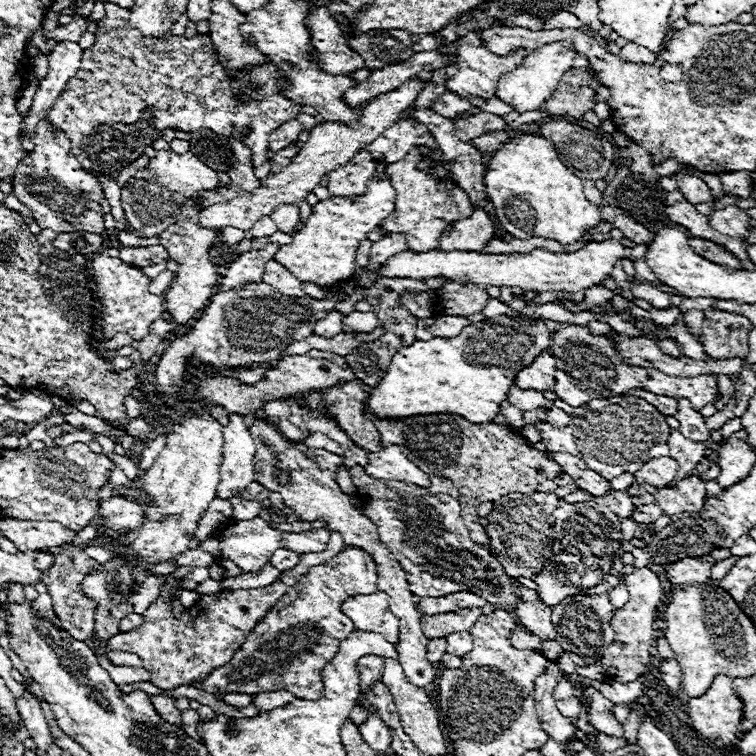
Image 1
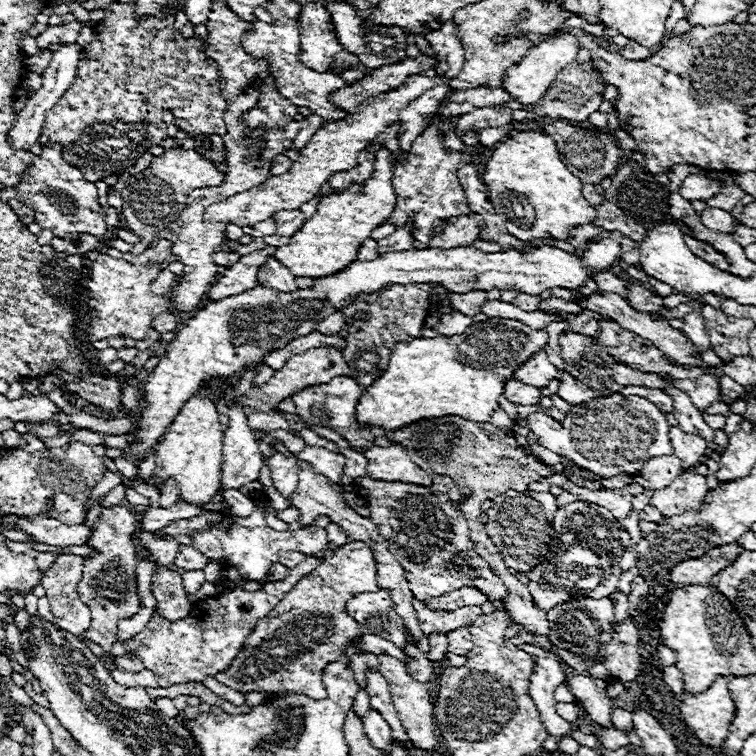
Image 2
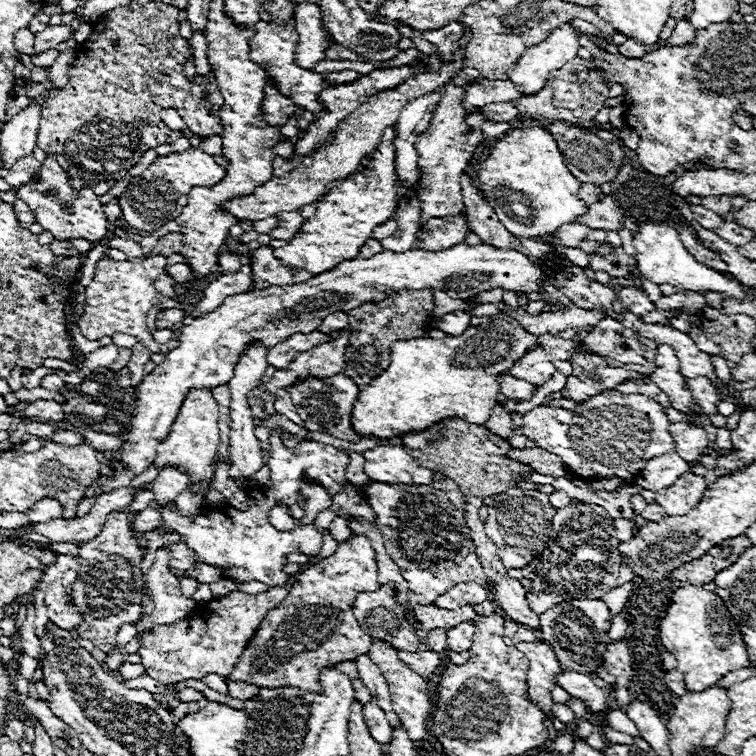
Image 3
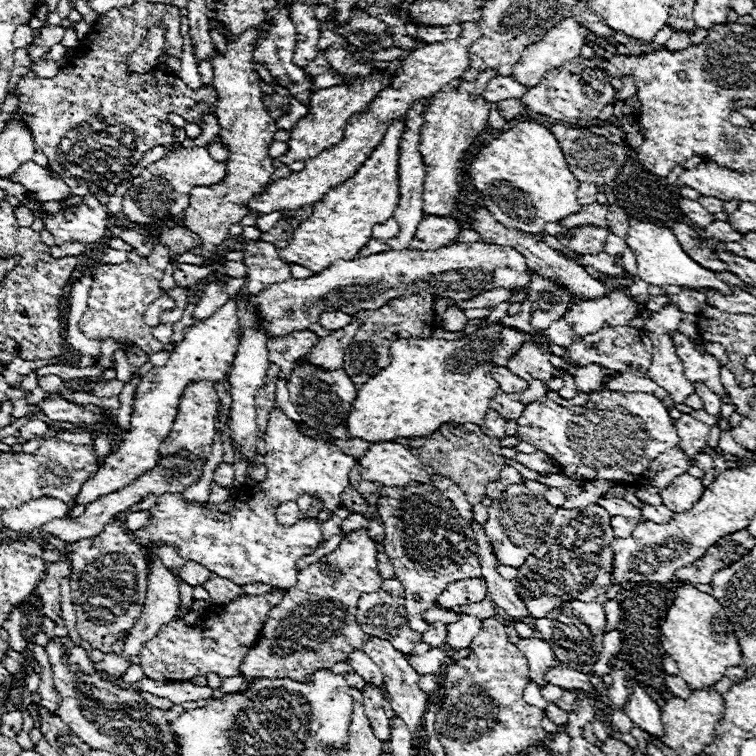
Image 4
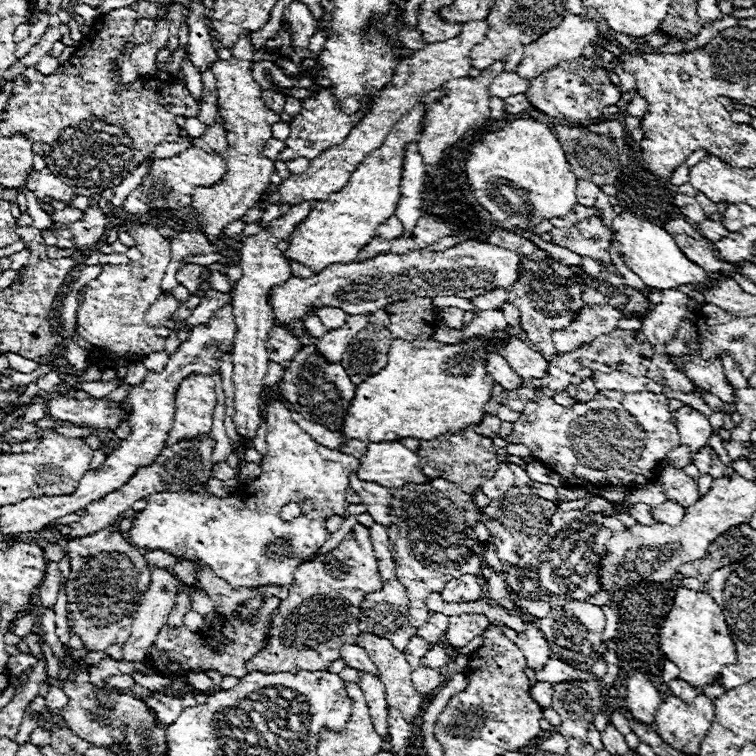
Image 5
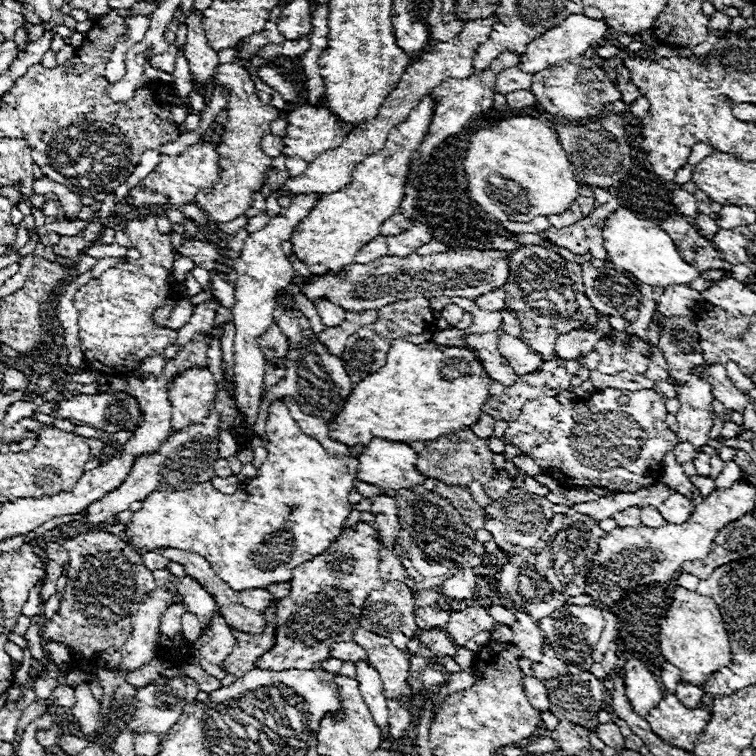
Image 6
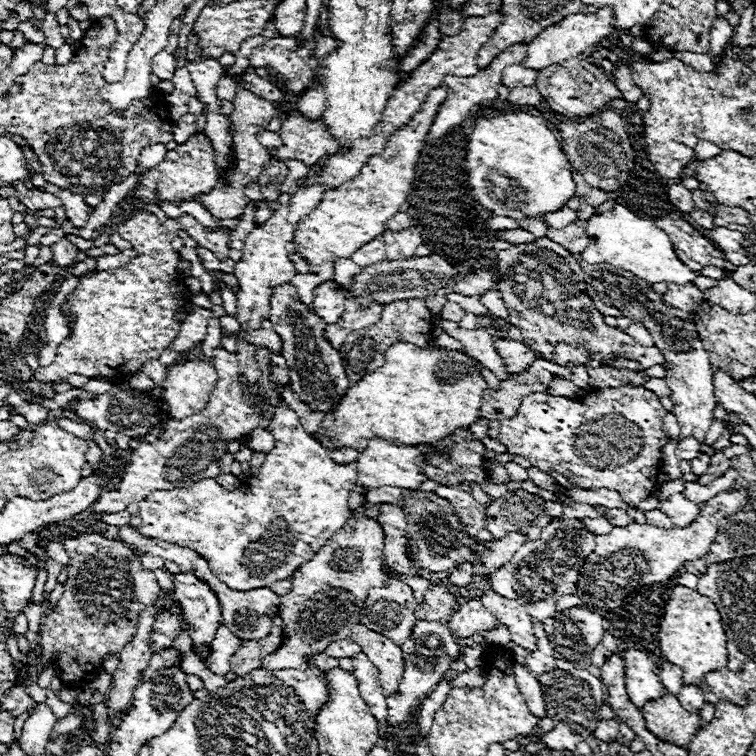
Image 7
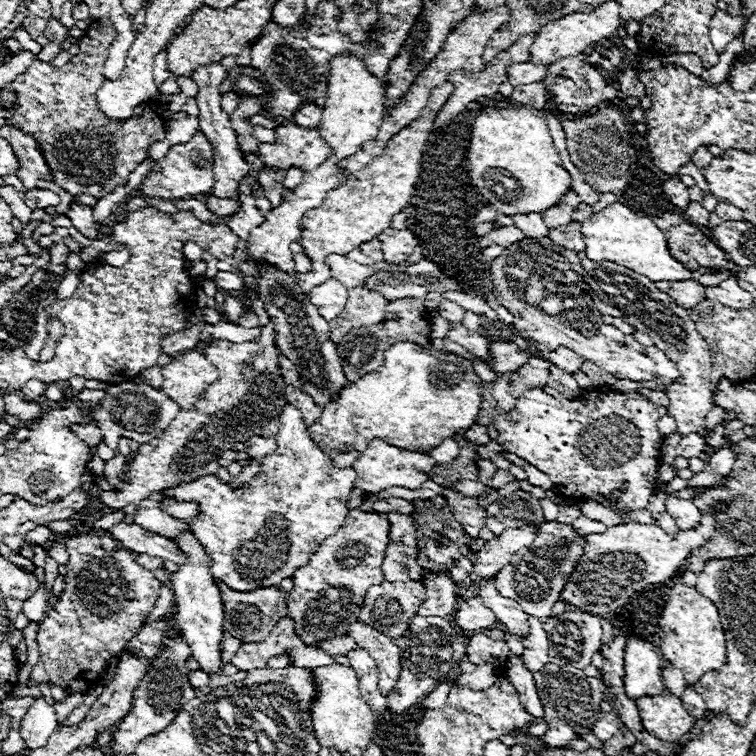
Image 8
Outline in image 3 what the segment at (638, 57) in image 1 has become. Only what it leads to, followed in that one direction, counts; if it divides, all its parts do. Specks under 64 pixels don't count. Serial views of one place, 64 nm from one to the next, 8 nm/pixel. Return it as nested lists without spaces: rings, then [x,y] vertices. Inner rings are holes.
[[[628,38],[628,40],[626,40],[626,44],[618,46],[618,52],[620,52],[622,56],[630,56],[630,58],[638,58],[638,56],[644,56],[644,54],[648,54],[648,50],[646,50],[646,48],[648,48],[648,46],[644,46],[644,44],[638,44],[636,40]]]

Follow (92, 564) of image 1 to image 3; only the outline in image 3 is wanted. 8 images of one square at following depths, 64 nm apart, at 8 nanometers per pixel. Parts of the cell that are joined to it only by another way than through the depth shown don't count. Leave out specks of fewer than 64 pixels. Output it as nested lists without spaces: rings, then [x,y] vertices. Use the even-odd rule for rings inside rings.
[[[58,554],[56,562],[48,566],[38,582],[48,606],[48,618],[62,630],[76,630],[84,622],[82,612],[70,612],[70,588],[78,578],[78,560],[74,556]]]

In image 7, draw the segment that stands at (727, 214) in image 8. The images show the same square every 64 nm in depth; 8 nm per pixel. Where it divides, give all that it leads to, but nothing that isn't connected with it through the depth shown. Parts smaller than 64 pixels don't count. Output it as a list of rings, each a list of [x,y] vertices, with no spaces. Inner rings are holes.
[[[718,204],[716,206],[716,214],[714,214],[714,224],[716,226],[728,226],[728,224],[750,224],[750,214],[744,208],[736,208],[736,206],[724,206]]]

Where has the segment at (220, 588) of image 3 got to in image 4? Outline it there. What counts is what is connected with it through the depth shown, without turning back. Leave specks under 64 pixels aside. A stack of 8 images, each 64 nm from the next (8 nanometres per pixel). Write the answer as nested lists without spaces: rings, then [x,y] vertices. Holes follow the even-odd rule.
[[[212,574],[212,578],[208,582],[204,582],[204,588],[210,592],[210,600],[214,604],[226,604],[230,602],[232,598],[244,594],[244,590],[234,584],[232,580],[226,580],[226,578],[220,578],[216,574]]]

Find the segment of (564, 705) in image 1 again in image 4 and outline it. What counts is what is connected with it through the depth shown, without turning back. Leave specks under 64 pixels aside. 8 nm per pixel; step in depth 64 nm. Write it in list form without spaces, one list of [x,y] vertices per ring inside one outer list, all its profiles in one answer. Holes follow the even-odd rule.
[[[548,704],[544,712],[546,712],[546,716],[548,716],[554,724],[558,724],[558,726],[566,724],[566,720],[568,720],[568,714],[566,714],[566,712],[562,712],[562,708],[558,708],[556,704]]]

